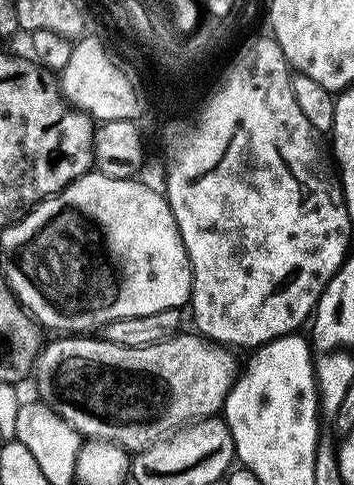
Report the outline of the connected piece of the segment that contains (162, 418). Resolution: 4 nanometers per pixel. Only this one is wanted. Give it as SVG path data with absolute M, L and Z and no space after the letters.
M179 334L171 340L143 348L116 346L104 338L88 339L92 338L54 338L51 344L49 341L39 351L32 367L34 384L38 387L37 399L48 405L63 424L87 441L114 444L127 454L143 452L178 429L221 413L236 379L234 360L230 357L233 355L219 350L197 334Z

